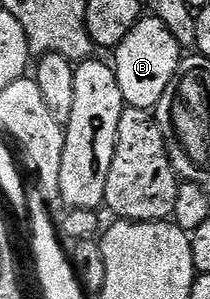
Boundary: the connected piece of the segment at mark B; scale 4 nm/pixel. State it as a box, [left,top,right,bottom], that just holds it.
[115,17,183,109]

